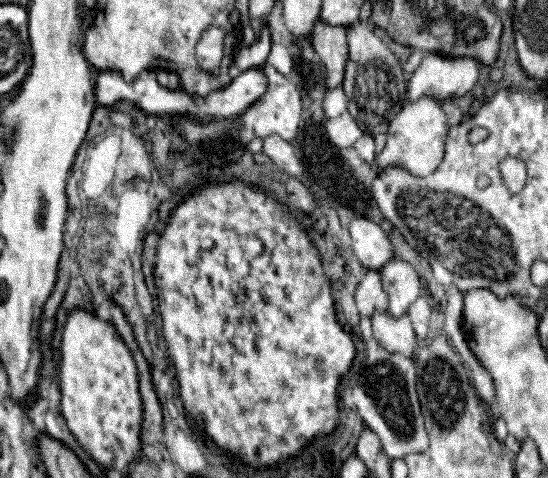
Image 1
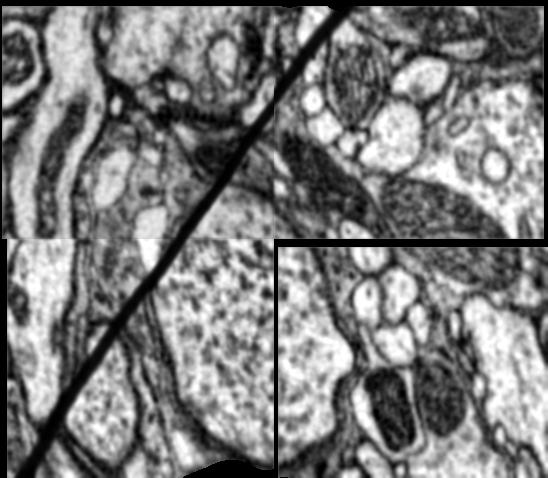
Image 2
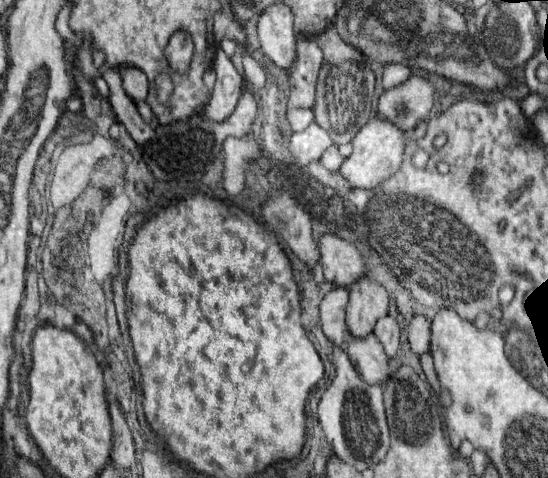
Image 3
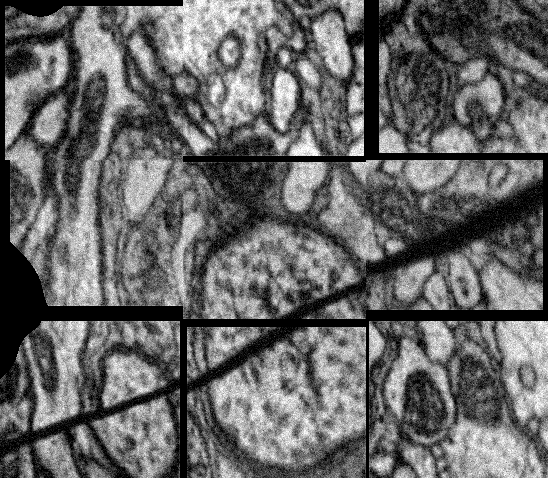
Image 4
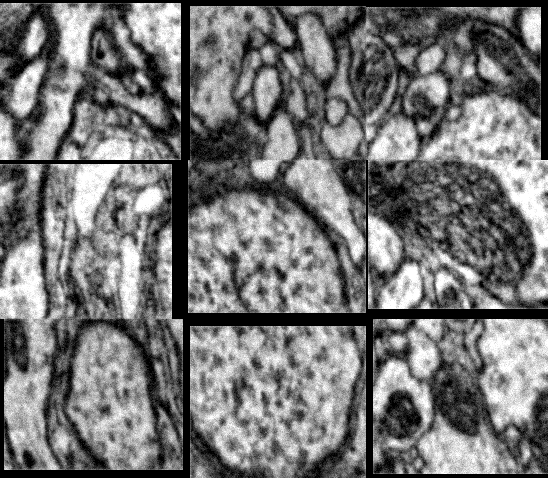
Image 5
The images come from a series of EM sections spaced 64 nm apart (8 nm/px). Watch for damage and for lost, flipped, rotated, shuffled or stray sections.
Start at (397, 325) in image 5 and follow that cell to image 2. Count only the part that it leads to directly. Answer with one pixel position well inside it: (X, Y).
(401, 289)

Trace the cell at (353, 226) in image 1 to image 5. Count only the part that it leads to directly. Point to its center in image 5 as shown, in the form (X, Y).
(385, 250)

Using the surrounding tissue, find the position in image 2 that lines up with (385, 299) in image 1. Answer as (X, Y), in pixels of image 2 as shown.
(382, 303)

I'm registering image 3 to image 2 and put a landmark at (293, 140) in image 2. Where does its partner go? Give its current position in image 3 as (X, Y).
(279, 154)

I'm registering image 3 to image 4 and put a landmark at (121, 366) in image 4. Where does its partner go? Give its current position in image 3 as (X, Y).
(53, 346)

